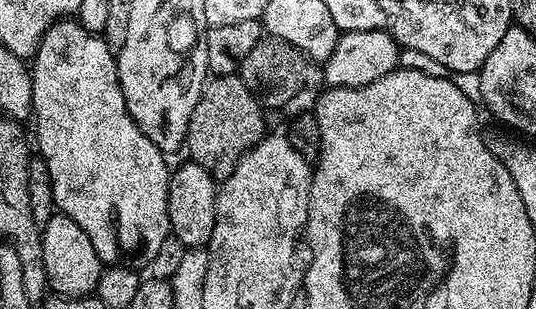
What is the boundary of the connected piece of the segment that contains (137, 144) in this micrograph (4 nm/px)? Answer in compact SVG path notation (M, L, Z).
M64 18L58 20L53 26L49 26L49 30L43 36L39 43L39 48L34 54L33 63L30 65L31 70L31 85L33 86L33 106L31 111L33 113L33 121L35 120L35 136L33 132L33 140L37 145L38 155L49 166L49 178L53 182L53 198L55 199L55 207L62 215L73 218L73 222L77 222L77 226L81 226L81 230L85 230L85 234L89 234L89 242L93 242L93 250L97 250L99 259L103 261L104 265L115 266L122 265L125 268L134 268L136 270L146 269L149 262L153 262L153 257L157 254L157 249L161 247L161 242L165 242L165 238L171 235L171 223L169 222L169 210L167 209L167 199L169 198L169 182L171 181L171 172L167 168L168 157L157 146L153 146L153 142L149 142L149 138L145 138L145 134L141 134L141 126L137 126L137 122L133 122L133 114L129 114L129 106L125 106L125 94L121 90L121 82L119 81L119 62L116 53L109 50L109 46L104 42L102 35L85 30L85 26L79 24L78 19Z

